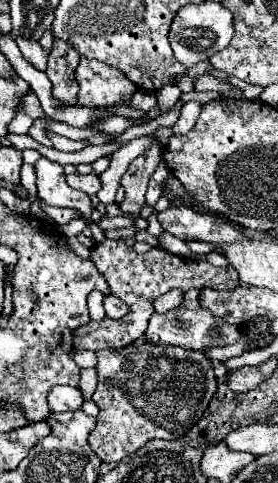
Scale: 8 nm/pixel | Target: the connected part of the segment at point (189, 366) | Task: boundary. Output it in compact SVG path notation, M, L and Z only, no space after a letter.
M144 343L140 347L100 349L96 357L98 387L92 401L100 413L88 443L102 461L122 461L156 437L182 437L204 415L216 393L214 367L202 351Z

